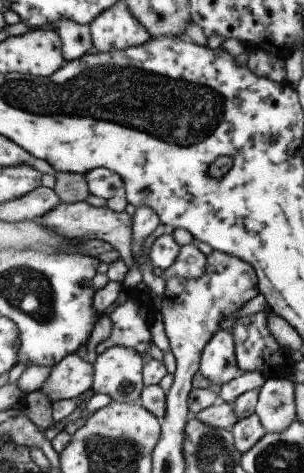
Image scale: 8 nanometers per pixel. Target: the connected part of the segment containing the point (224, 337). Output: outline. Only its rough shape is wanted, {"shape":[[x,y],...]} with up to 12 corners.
{"shape":[[228,325],[200,356],[199,372],[223,387],[242,375]]}

